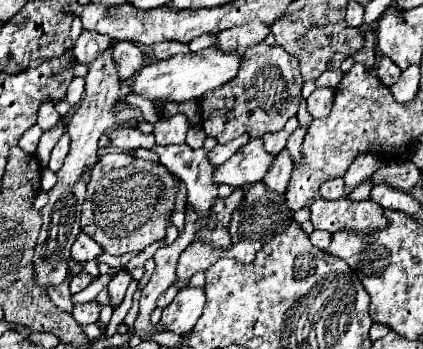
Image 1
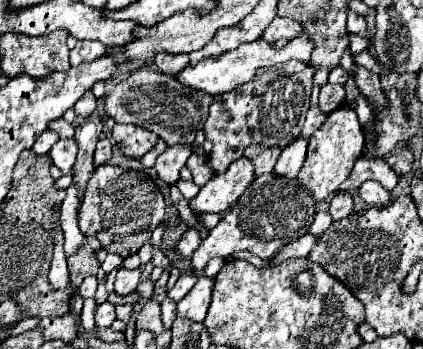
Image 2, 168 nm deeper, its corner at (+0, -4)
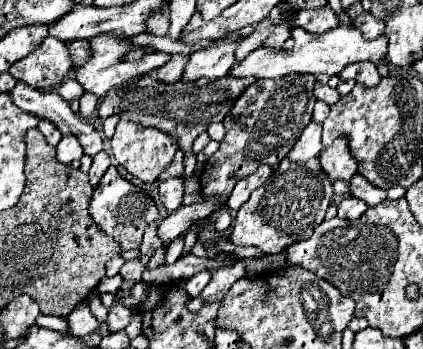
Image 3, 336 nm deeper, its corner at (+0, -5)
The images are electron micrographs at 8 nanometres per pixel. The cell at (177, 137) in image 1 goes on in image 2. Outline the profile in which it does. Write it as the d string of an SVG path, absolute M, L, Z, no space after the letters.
M169 146L155 164L155 172L159 174L159 178L167 184L173 186L179 182L179 170L185 166L187 158L191 156L191 148L189 146Z

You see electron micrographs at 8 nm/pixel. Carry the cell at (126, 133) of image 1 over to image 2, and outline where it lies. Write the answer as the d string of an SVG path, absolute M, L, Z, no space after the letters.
M101 138L101 140L97 142L95 154L93 154L93 162L95 162L95 166L105 164L105 162L107 162L111 156L113 156L113 146L111 146L109 138Z

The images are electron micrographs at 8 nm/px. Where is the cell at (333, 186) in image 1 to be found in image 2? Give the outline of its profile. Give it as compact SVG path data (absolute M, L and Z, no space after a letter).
M337 192L337 196L331 200L331 206L329 206L333 220L347 218L349 214L353 214L353 210L355 206L353 206L353 198L349 192Z

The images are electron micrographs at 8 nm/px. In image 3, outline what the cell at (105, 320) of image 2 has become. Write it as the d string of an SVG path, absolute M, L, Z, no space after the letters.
M113 303L109 309L109 317L107 317L107 327L109 331L121 331L125 329L125 325L129 323L129 315L131 311L127 307L123 307L121 303Z

